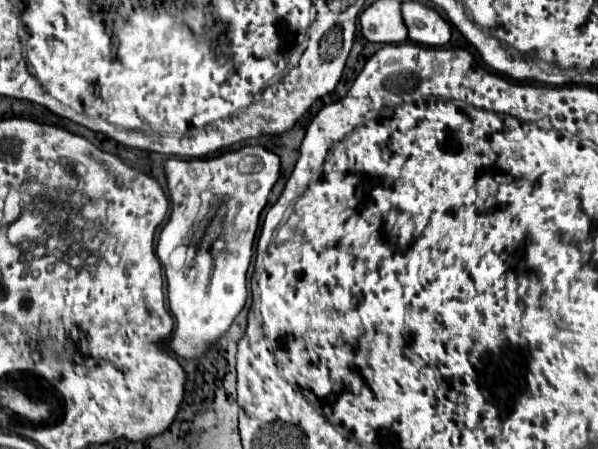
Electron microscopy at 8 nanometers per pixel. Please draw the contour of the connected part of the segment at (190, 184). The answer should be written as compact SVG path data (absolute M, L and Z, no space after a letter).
M248 144L240 150L224 152L220 158L176 158L176 176L172 176L170 158L164 164L164 174L174 208L172 214L180 214L180 206L194 206L198 218L200 212L210 218L194 264L184 272L172 268L170 254L162 254L162 242L158 242L158 256L168 278L168 304L176 318L176 334L168 346L178 356L194 360L228 332L246 304L246 270L252 260L260 212L268 202L272 186L280 178L280 156L260 144Z

